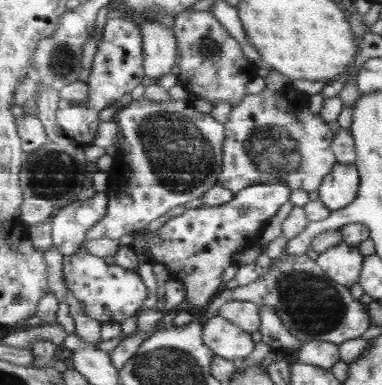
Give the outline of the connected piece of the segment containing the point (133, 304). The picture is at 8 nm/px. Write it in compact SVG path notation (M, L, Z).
M85 246L77 254L65 255L64 263L69 289L81 303L85 304L86 315L101 324L122 323L141 313L149 298L150 289L139 272L128 270L117 263L108 264L104 257L89 253Z

